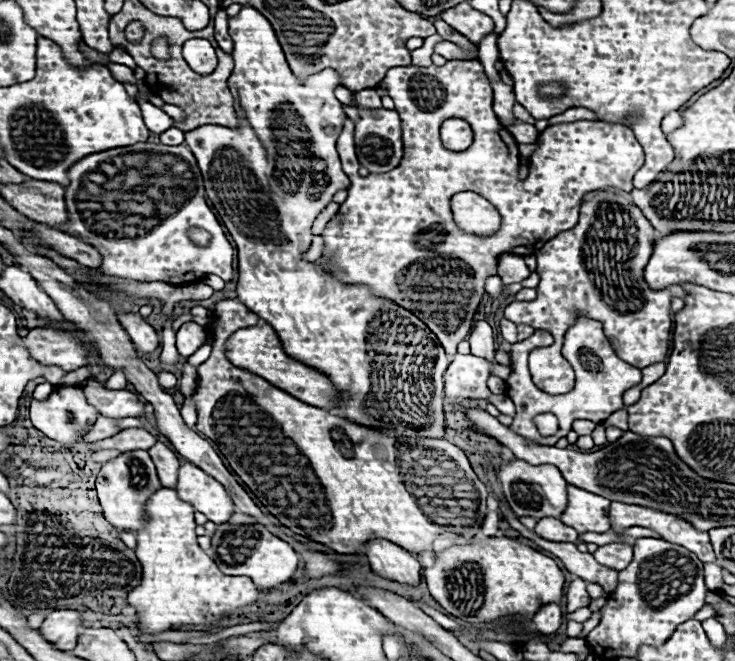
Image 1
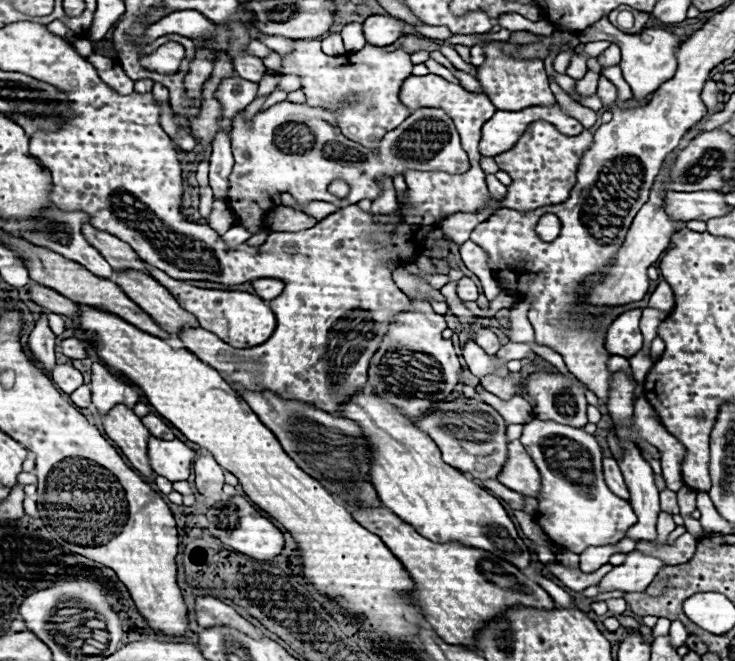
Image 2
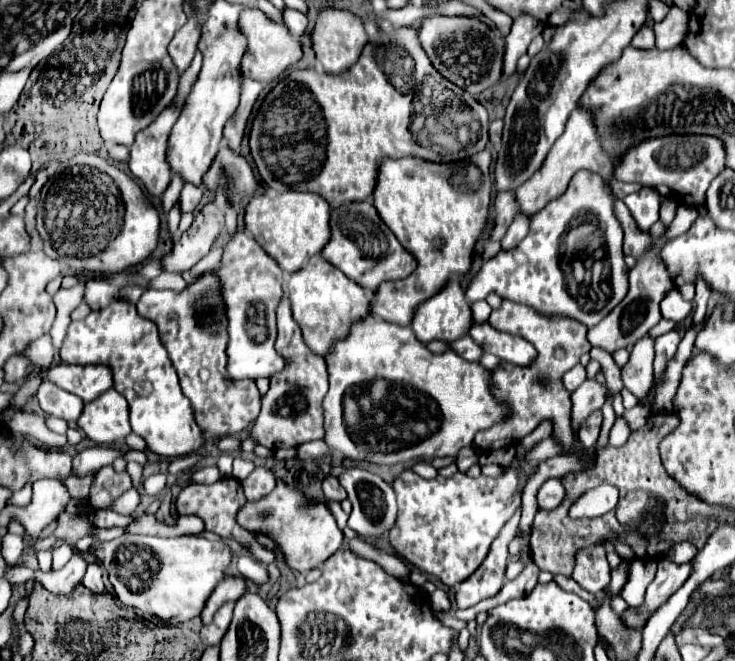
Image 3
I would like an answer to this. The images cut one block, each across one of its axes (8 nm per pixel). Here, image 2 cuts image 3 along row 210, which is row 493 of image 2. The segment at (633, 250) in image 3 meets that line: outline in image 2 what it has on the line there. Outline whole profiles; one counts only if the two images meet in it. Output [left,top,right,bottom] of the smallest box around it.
[602,458,630,500]

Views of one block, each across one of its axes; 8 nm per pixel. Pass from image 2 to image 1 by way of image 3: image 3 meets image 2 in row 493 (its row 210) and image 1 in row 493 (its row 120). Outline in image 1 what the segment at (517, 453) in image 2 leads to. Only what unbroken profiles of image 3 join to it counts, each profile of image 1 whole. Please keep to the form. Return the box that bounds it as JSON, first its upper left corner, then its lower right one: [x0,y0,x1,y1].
[560,484,610,532]

